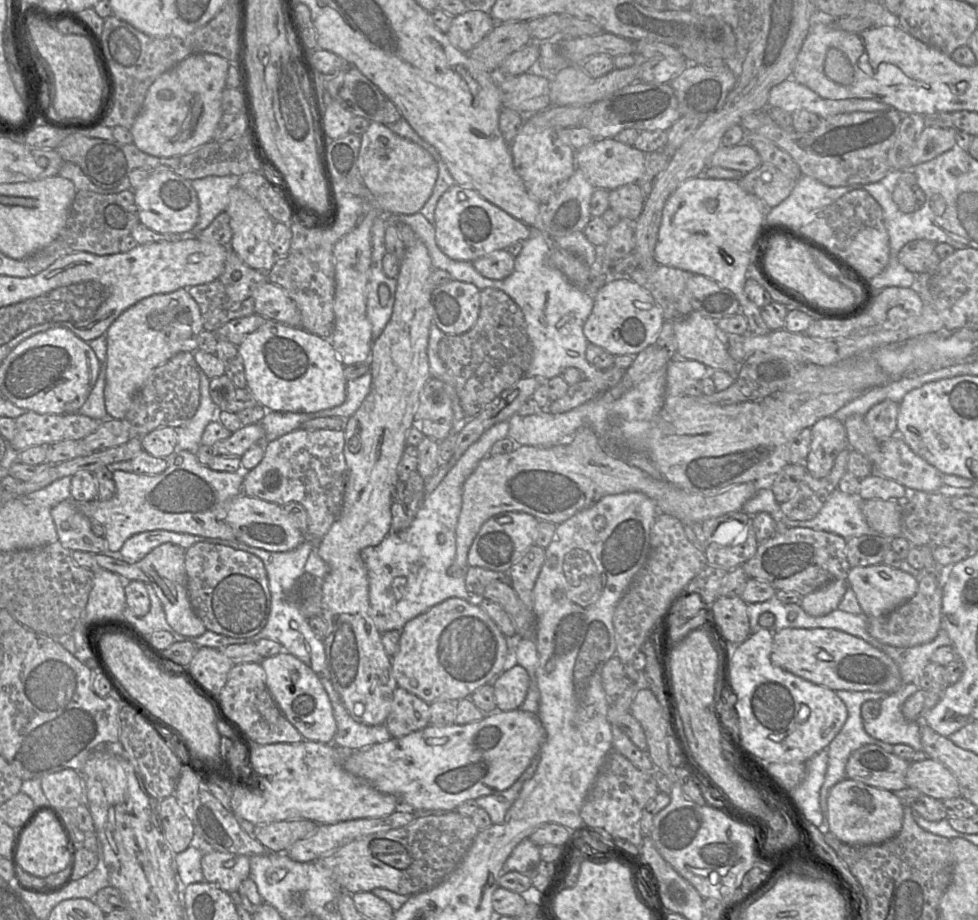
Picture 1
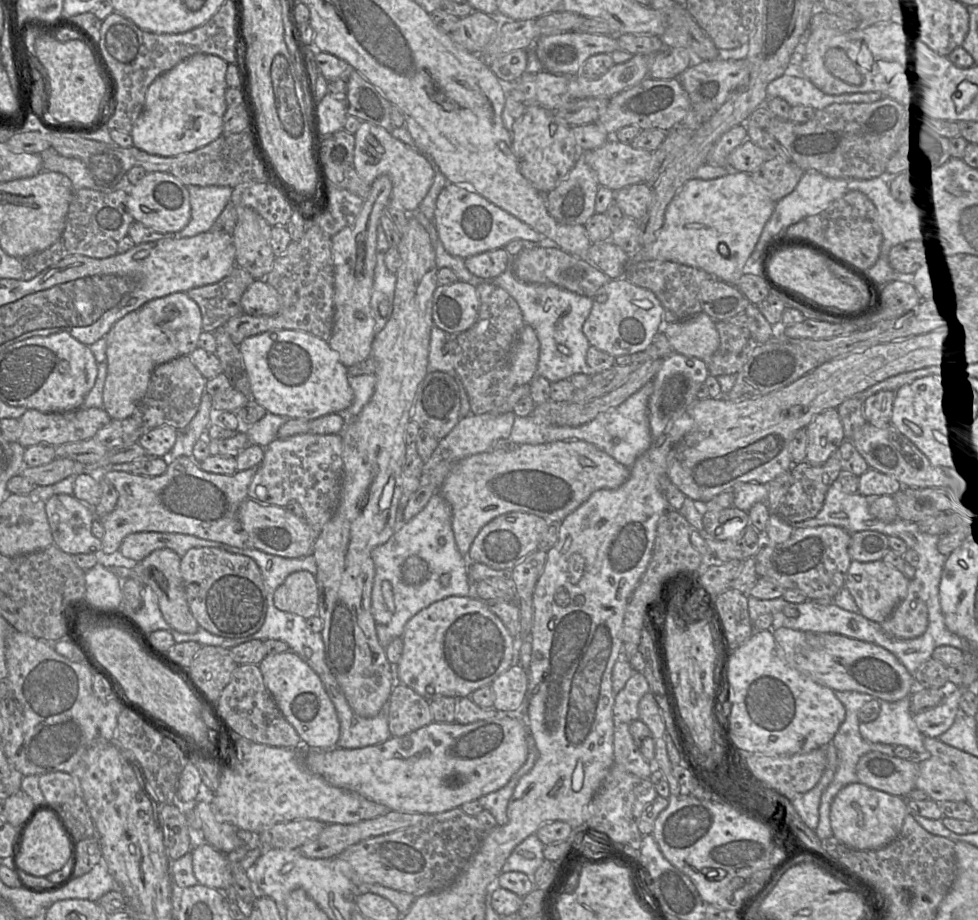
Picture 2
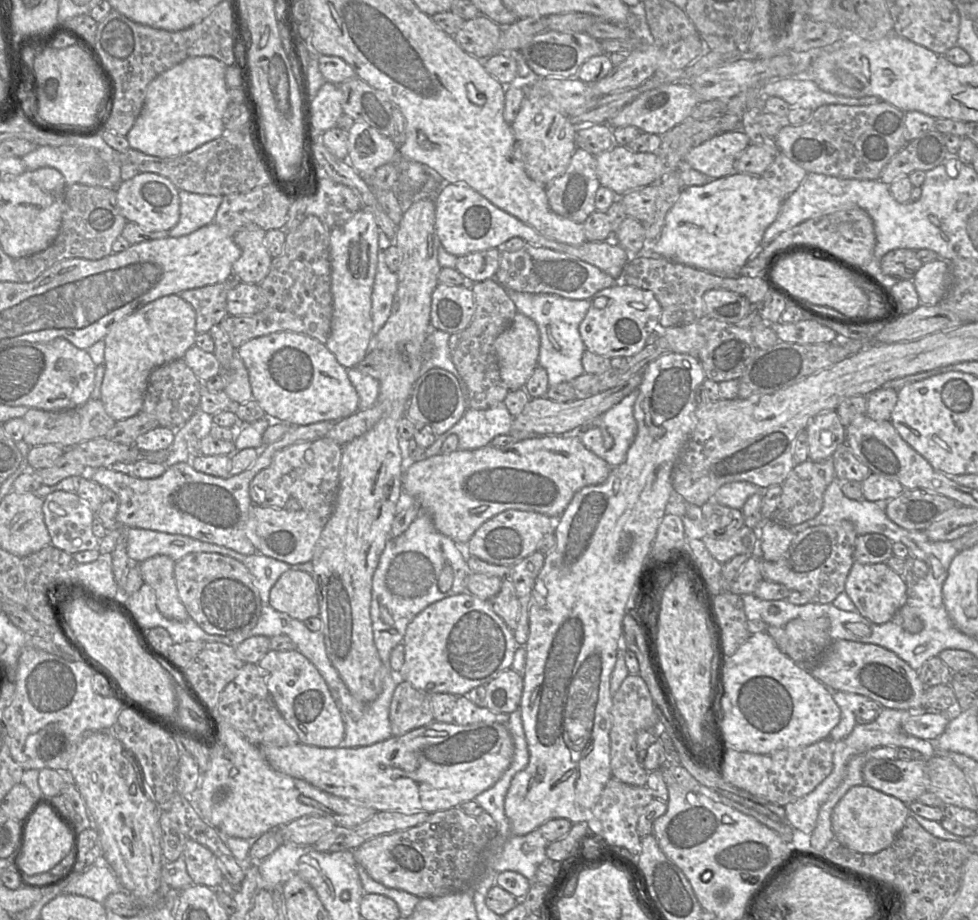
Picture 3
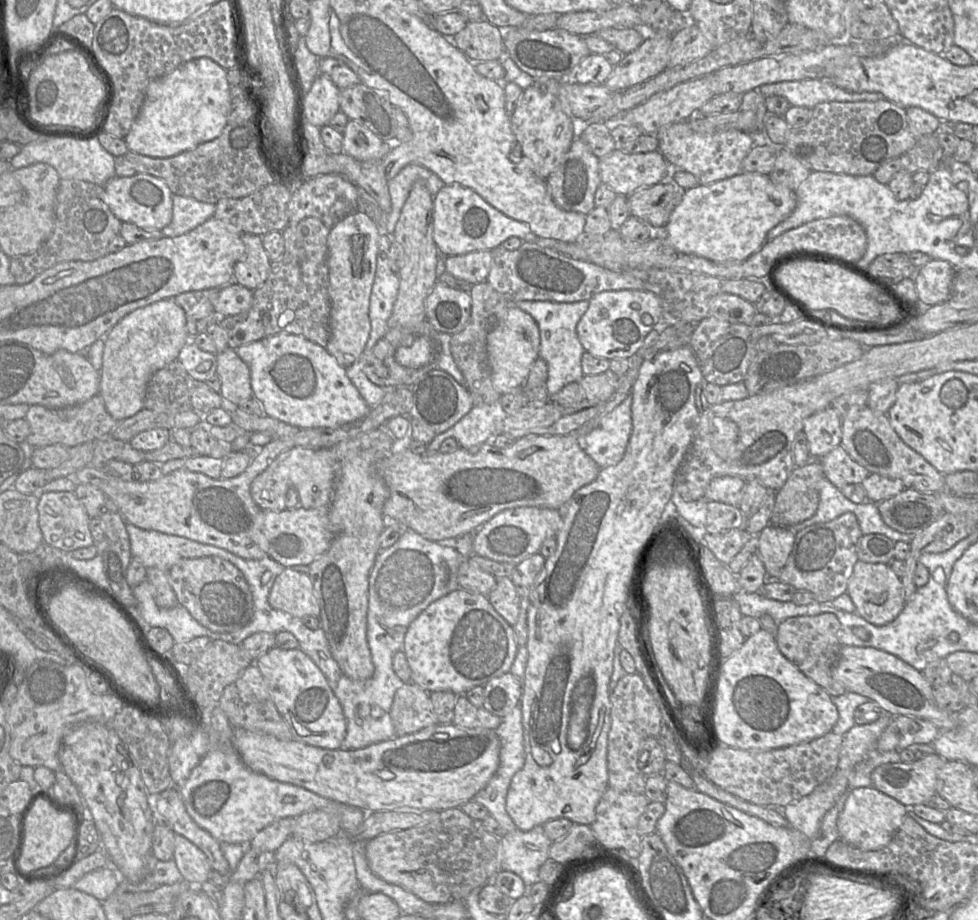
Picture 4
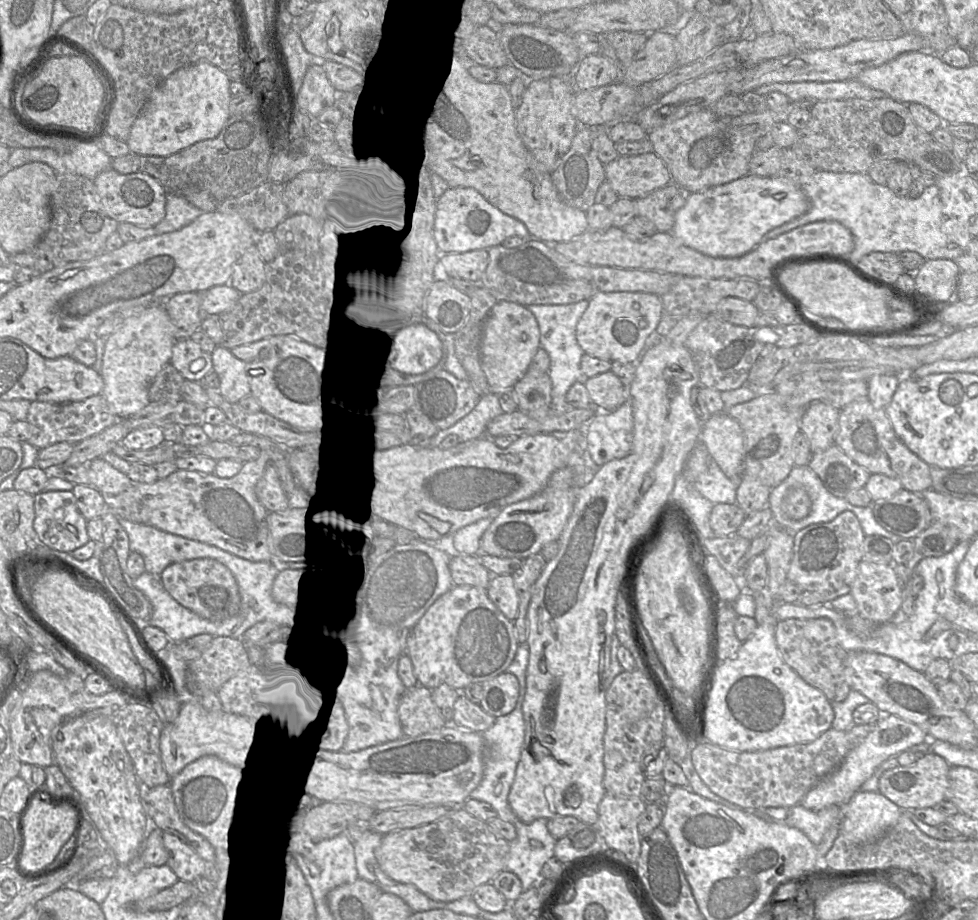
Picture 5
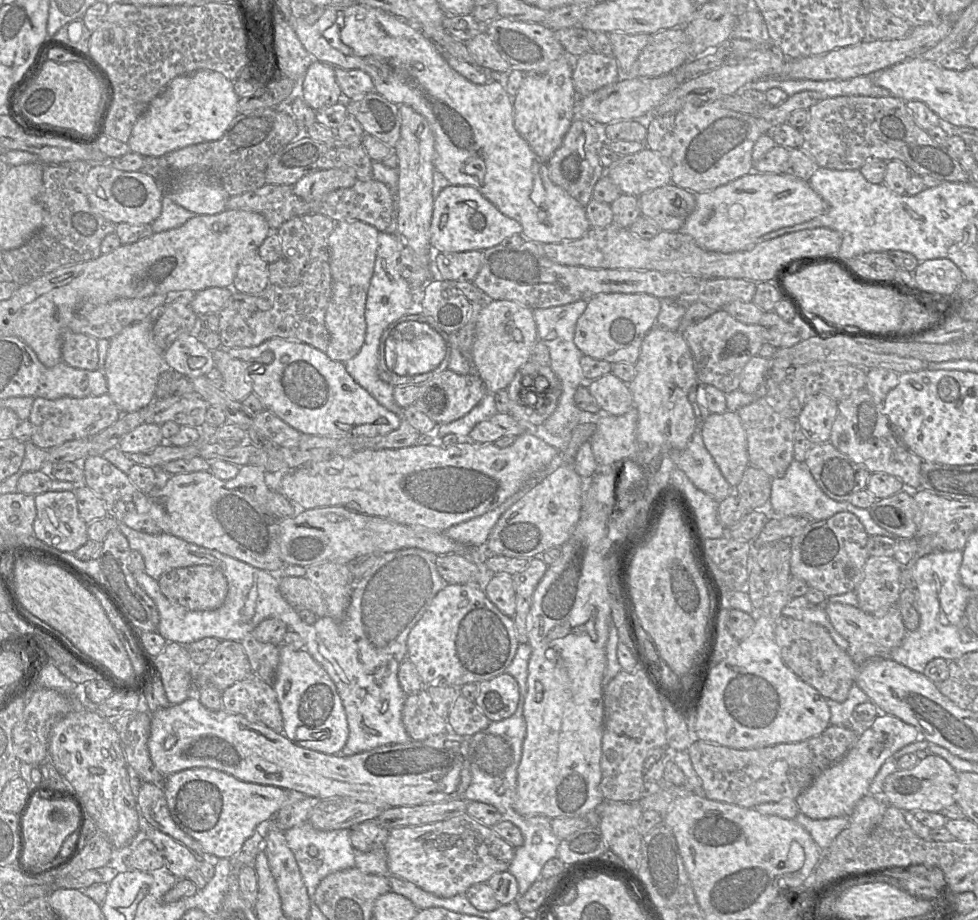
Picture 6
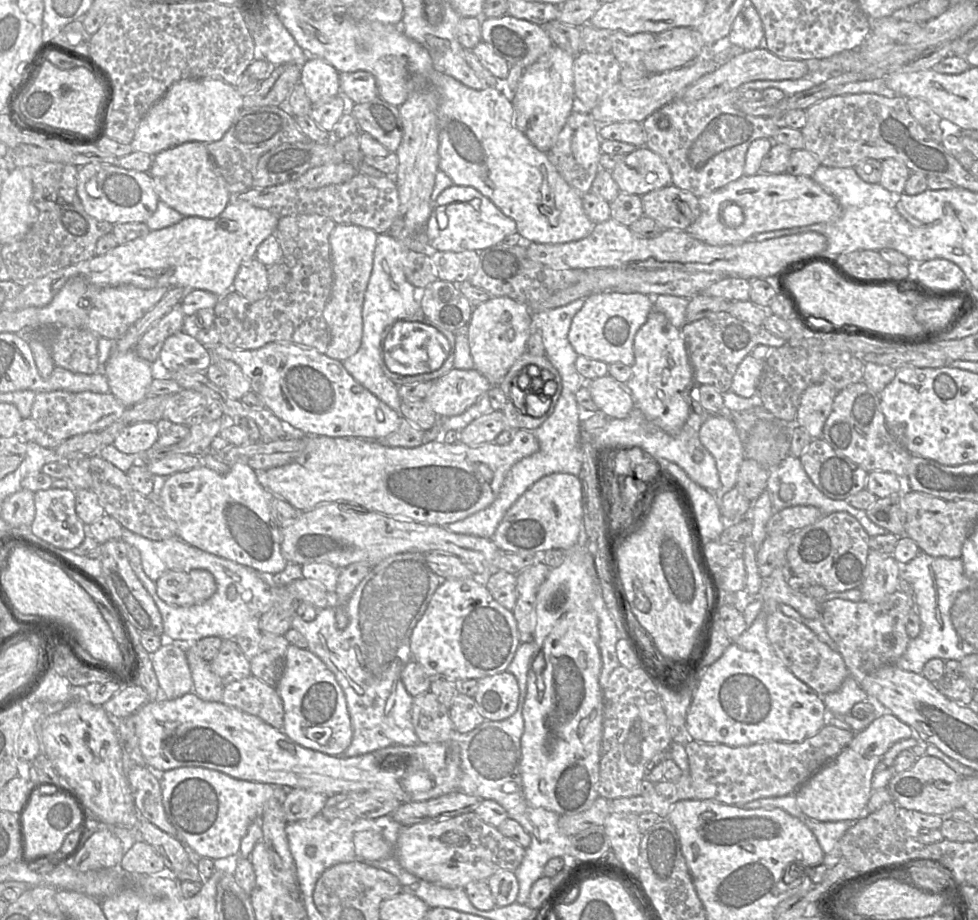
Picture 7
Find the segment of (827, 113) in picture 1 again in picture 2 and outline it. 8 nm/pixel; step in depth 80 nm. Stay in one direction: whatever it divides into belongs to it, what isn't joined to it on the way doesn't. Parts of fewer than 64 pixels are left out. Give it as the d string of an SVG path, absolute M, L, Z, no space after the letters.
M783 75L772 81L766 89L768 98L781 98L791 107L807 106L821 110L832 104L874 103L881 99L878 92L828 95L819 90L805 77Z

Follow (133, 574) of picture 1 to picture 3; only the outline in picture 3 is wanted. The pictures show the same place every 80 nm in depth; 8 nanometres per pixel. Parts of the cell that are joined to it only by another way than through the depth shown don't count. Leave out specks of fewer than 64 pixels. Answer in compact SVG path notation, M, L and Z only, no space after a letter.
M157 555L139 564L144 583L148 584L156 596L159 612L167 619L184 621L189 618L182 604L175 582L175 563L165 555Z

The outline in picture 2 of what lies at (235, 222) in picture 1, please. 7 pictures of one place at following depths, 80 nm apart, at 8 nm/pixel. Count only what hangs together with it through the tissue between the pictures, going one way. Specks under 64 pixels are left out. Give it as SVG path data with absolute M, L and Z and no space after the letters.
M237 207L238 220L232 242L236 249L236 264L255 280L265 279L276 258L271 246L271 229L267 221L250 207Z

